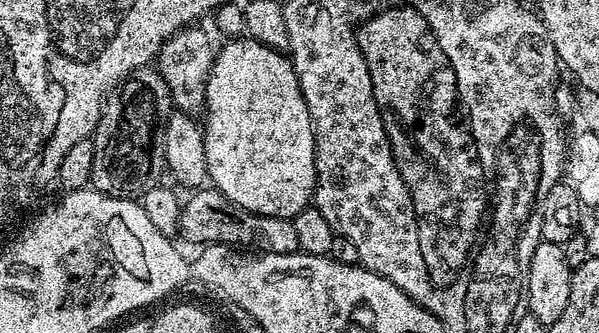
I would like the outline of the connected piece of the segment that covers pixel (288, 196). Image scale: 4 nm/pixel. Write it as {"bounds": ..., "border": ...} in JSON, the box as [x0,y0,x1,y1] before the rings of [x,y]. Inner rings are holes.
{"bounds":[202,37,316,220],"border":[[[251,37],[229,38],[224,48],[215,52],[210,69],[210,77],[204,94],[203,110],[206,114],[202,119],[202,130],[204,132],[204,148],[206,149],[206,165],[208,166],[208,178],[211,186],[220,191],[234,205],[242,205],[242,209],[250,209],[259,215],[270,217],[282,217],[292,220],[303,207],[313,202],[316,190],[316,138],[312,132],[312,118],[306,109],[306,101],[302,97],[302,89],[298,85],[296,71],[292,67],[291,58],[281,53],[277,48],[268,46],[267,43],[259,43]]]}

